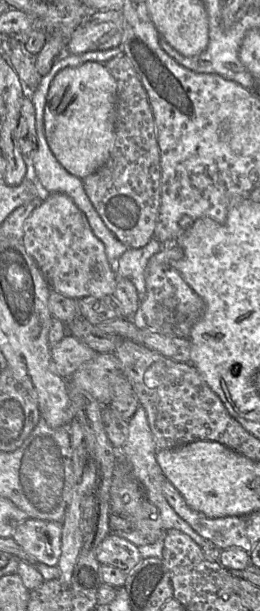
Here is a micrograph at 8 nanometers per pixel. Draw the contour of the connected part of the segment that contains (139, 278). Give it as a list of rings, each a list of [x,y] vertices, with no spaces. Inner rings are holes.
[[[155,237],[143,247],[130,248],[119,258],[118,277],[129,279],[135,286],[141,302],[146,294],[145,268],[148,260],[161,250],[162,243]]]

